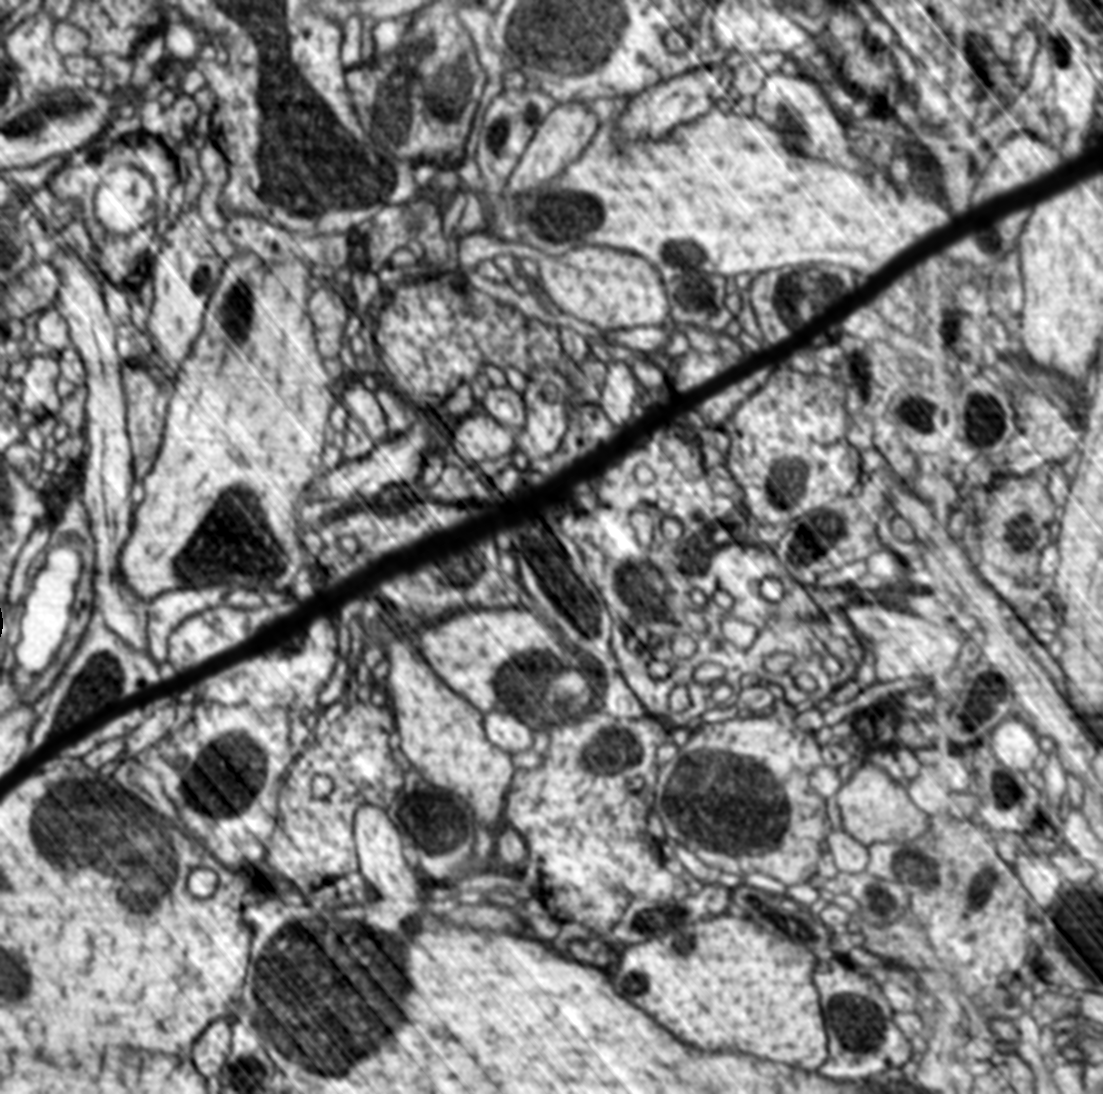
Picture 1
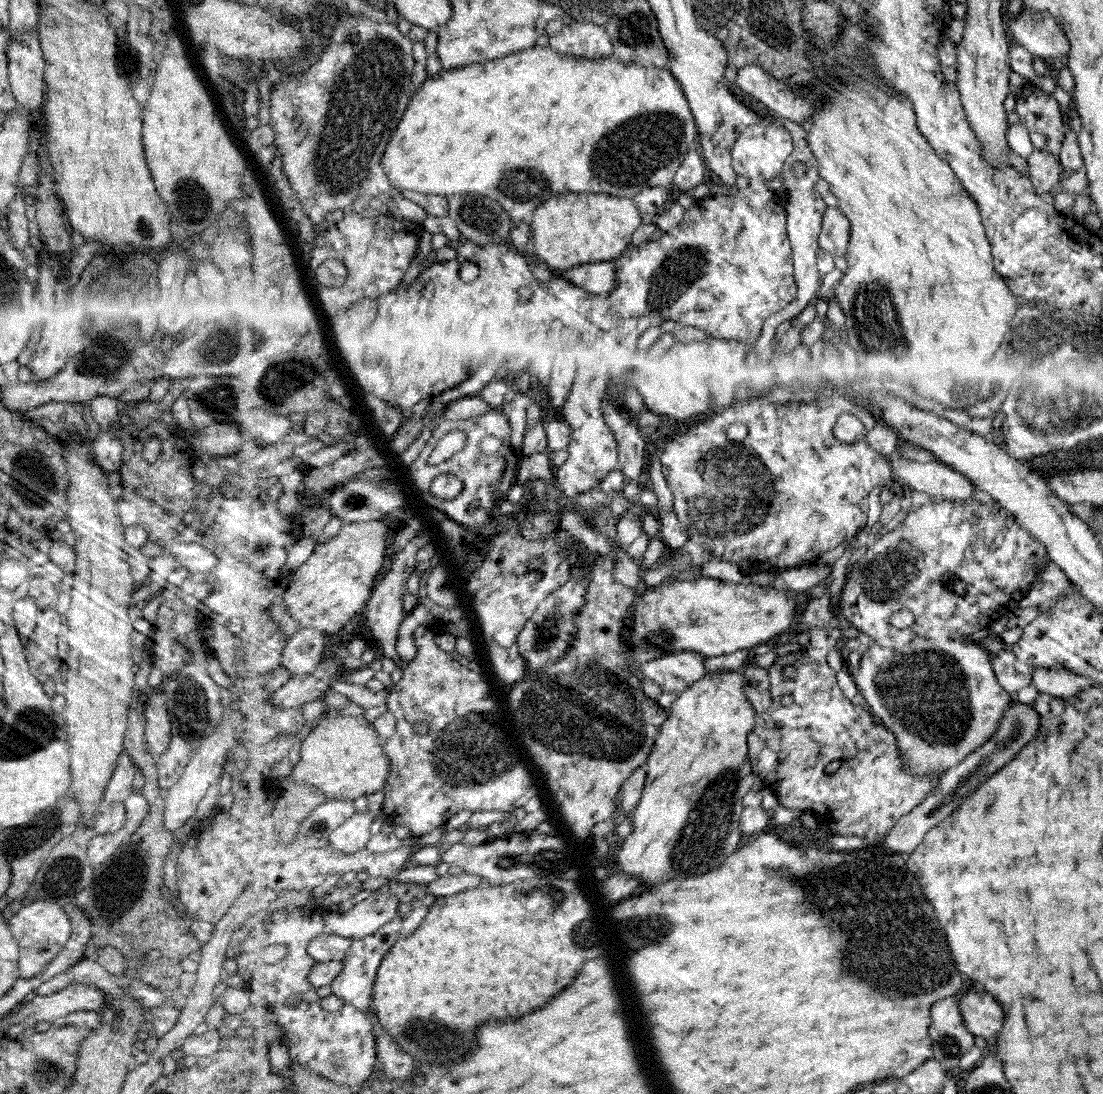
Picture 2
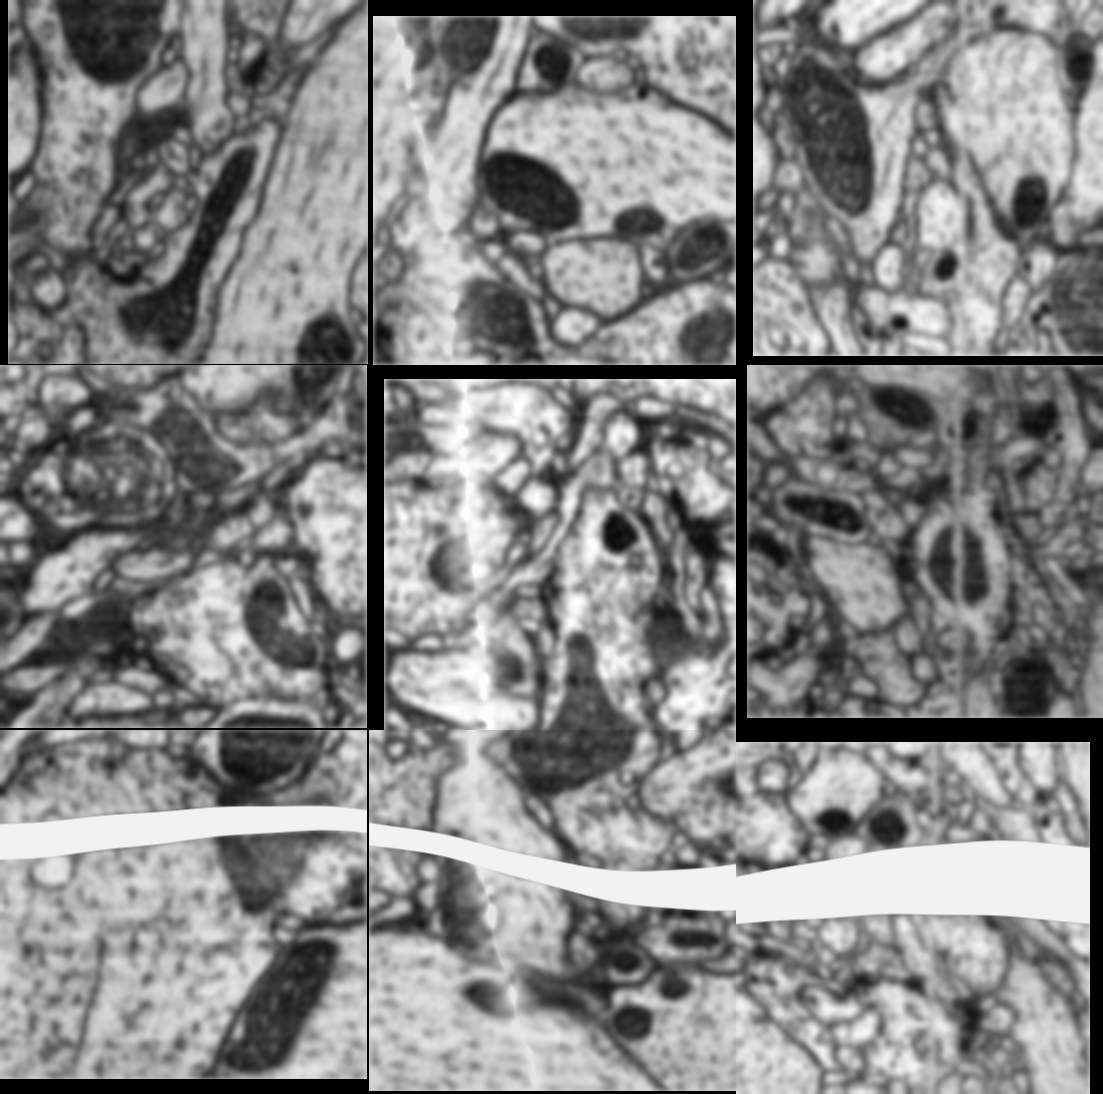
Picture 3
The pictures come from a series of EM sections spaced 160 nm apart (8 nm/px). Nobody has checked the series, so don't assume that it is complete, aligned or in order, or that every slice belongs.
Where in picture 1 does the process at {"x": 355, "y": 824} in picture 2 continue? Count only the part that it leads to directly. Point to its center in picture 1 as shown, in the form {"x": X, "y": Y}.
{"x": 850, "y": 857}

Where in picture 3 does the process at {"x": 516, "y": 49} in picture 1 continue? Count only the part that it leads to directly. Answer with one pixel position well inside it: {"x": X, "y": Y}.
{"x": 690, "y": 41}

